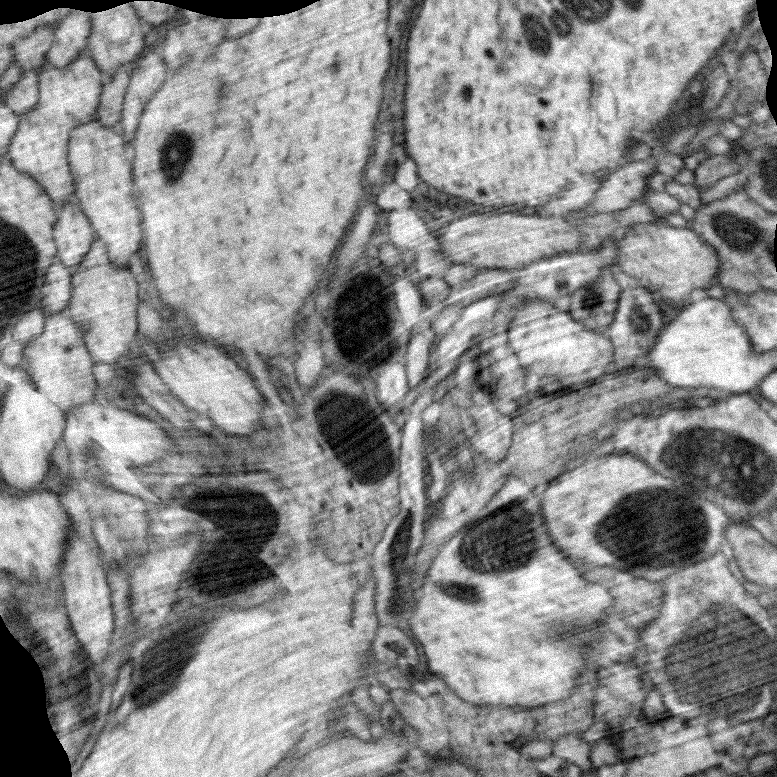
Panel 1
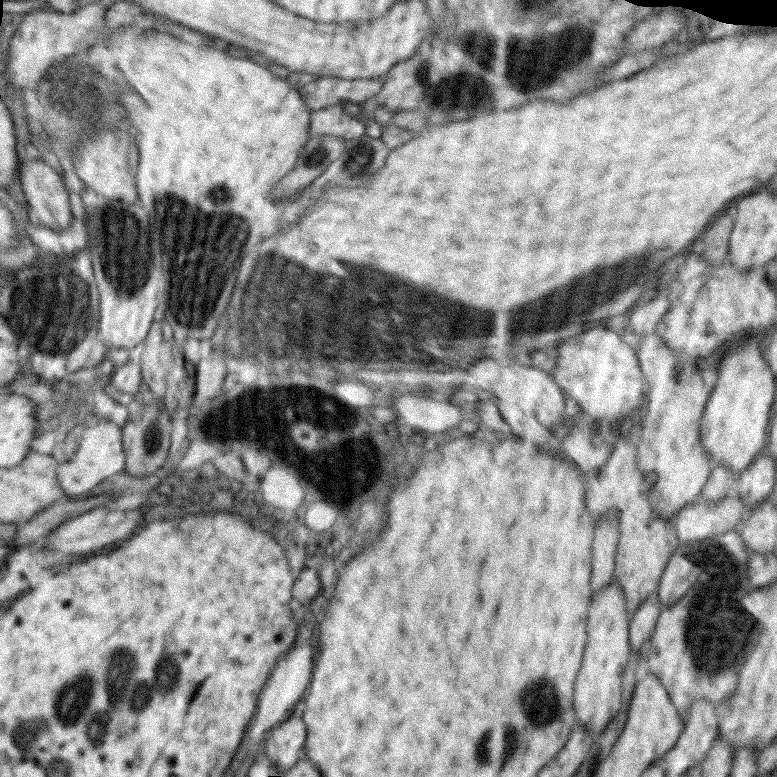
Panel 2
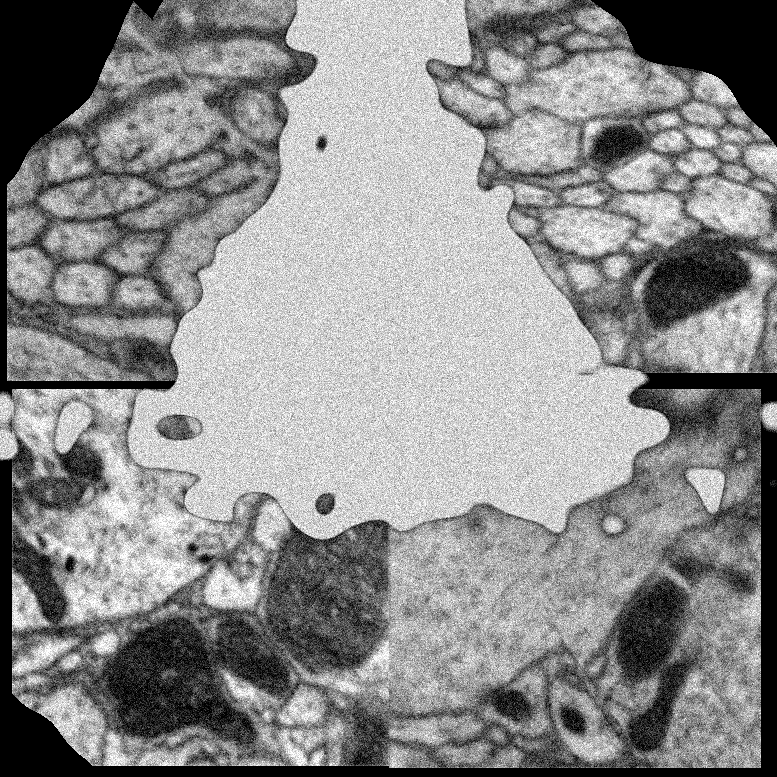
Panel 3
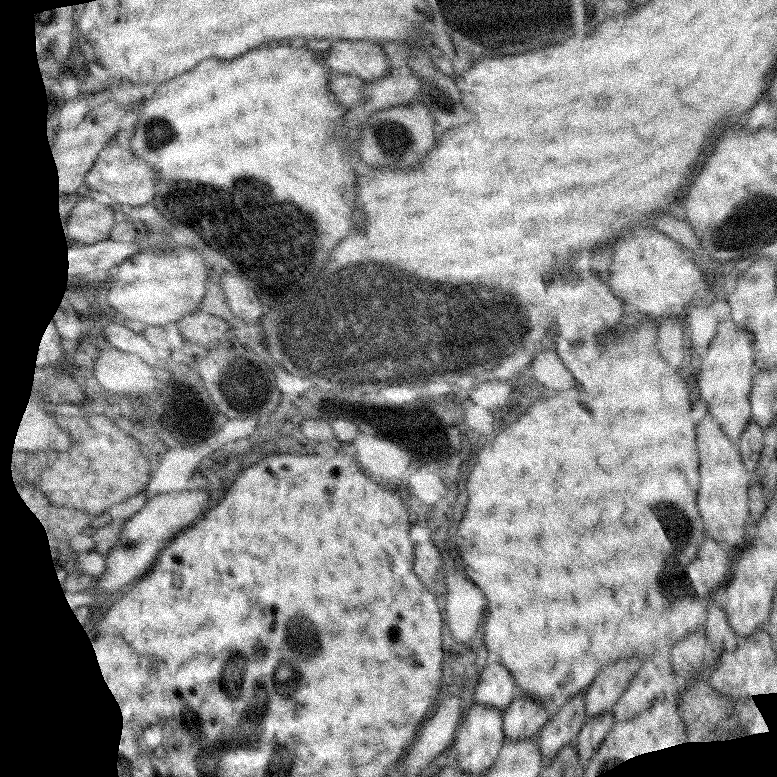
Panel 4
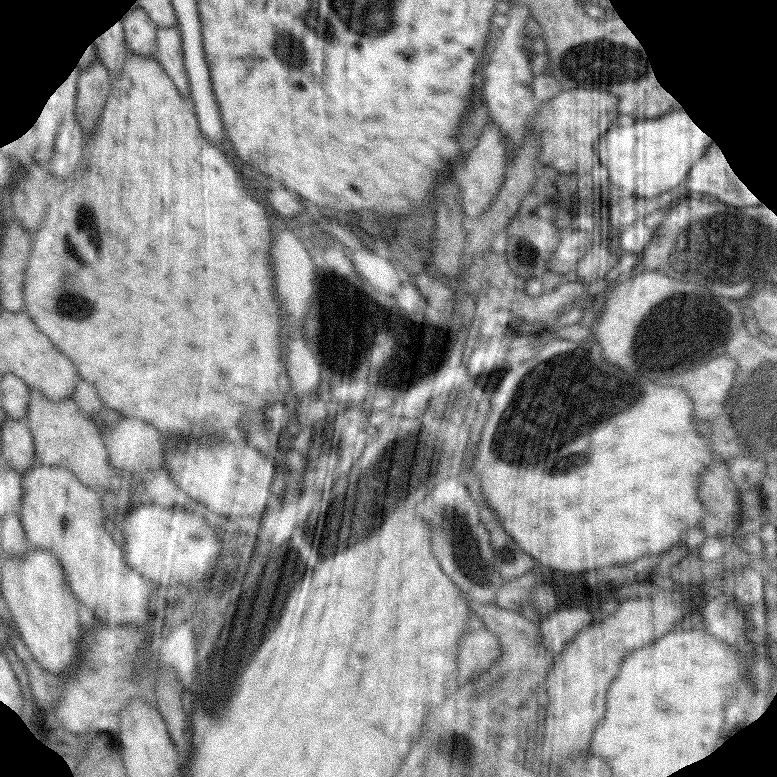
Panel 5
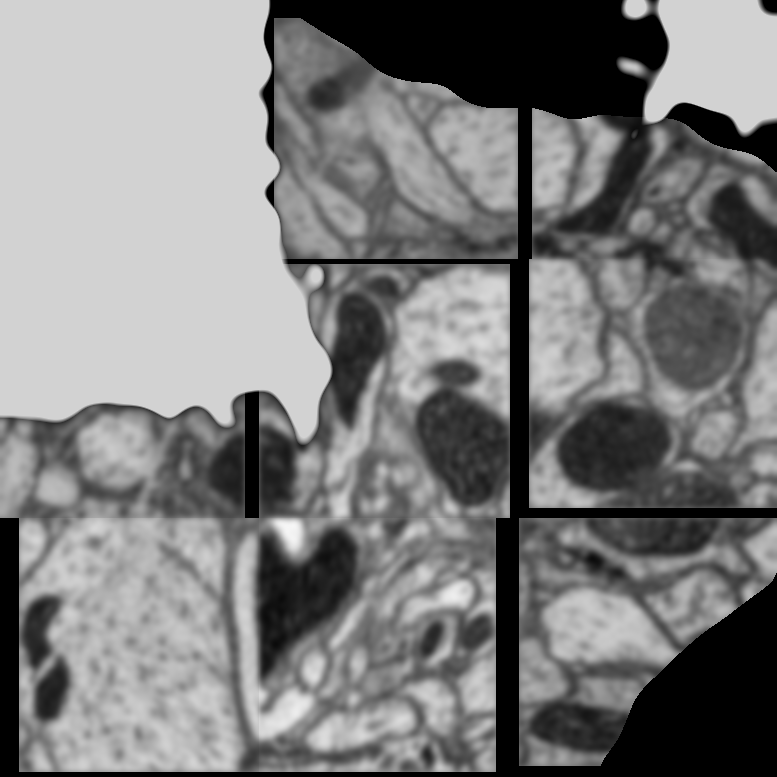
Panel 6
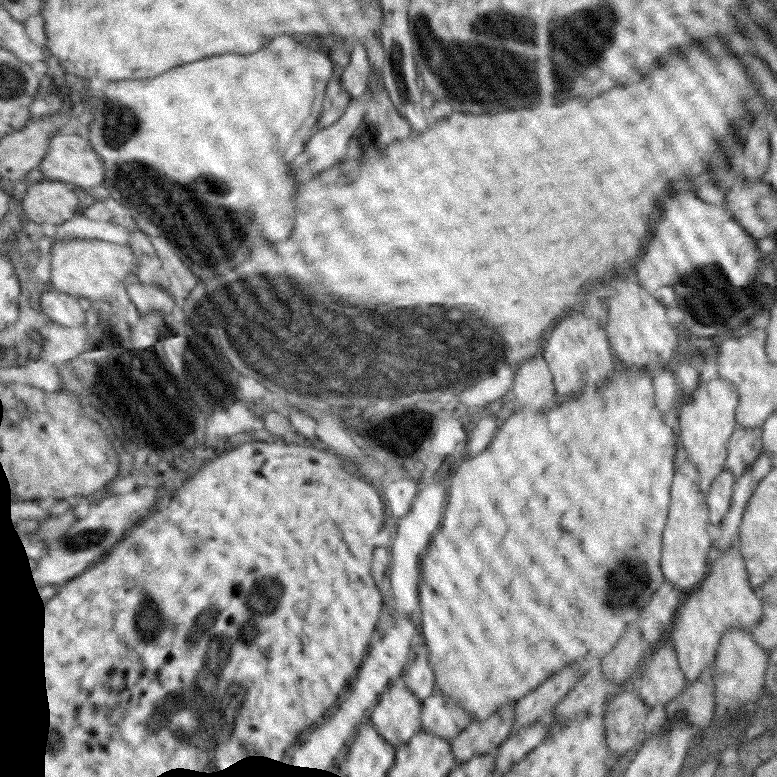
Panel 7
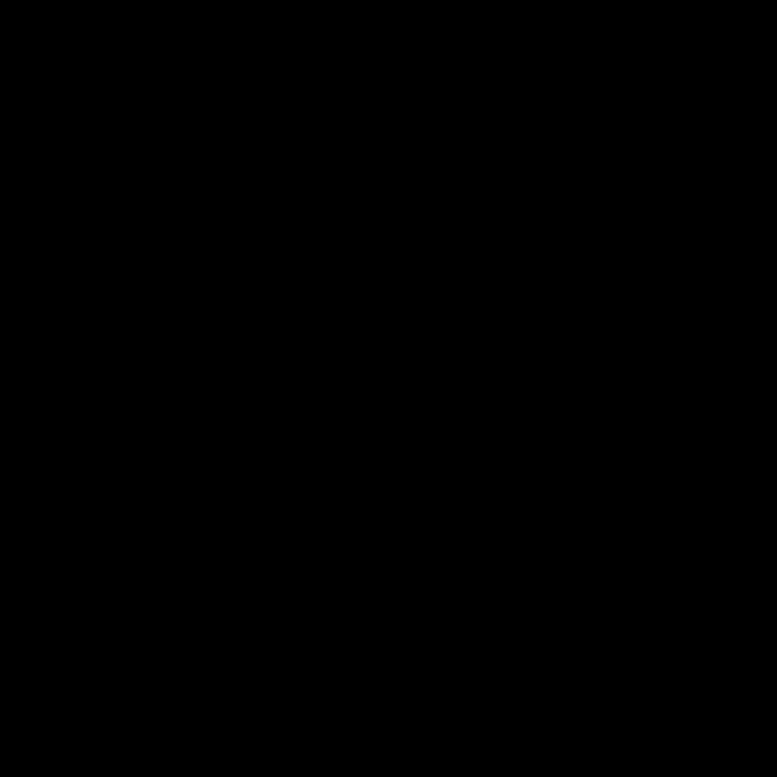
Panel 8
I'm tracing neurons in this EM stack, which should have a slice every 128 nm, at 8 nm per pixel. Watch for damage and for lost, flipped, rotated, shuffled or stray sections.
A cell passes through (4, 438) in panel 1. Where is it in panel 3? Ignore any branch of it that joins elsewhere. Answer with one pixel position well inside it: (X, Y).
(735, 207)

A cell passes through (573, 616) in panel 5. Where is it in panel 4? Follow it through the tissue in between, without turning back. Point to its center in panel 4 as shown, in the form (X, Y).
(361, 58)

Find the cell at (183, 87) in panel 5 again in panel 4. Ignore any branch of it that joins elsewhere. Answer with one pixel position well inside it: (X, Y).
(497, 687)

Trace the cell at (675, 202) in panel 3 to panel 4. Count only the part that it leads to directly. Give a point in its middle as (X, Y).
(757, 303)

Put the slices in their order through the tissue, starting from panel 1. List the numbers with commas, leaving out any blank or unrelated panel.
1, 6, 5, 2, 4, 7, 3

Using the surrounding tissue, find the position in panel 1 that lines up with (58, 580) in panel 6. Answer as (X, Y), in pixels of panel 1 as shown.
(169, 225)

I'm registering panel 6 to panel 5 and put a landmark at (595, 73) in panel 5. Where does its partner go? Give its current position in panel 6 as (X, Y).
(579, 720)

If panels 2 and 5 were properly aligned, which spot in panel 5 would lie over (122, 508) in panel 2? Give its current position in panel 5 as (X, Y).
(506, 187)

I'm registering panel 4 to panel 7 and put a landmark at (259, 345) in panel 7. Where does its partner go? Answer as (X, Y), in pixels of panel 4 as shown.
(298, 348)

